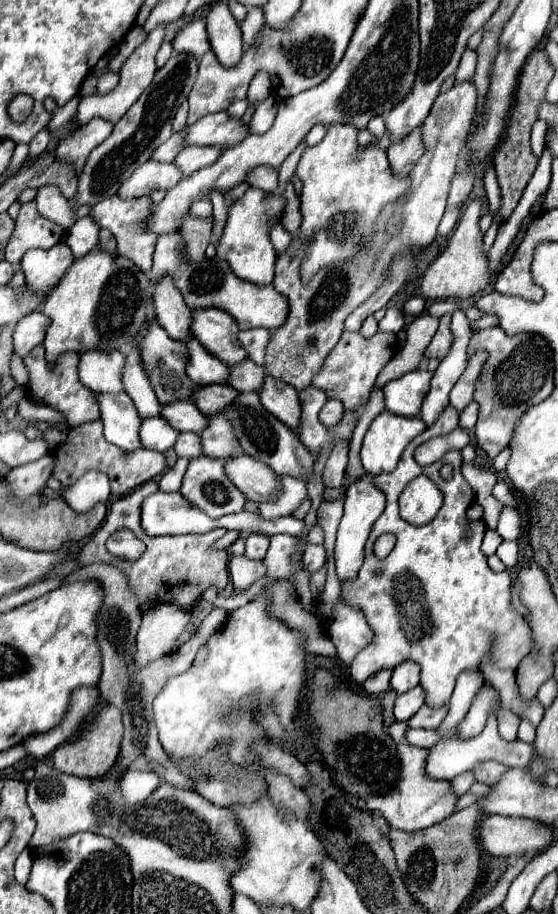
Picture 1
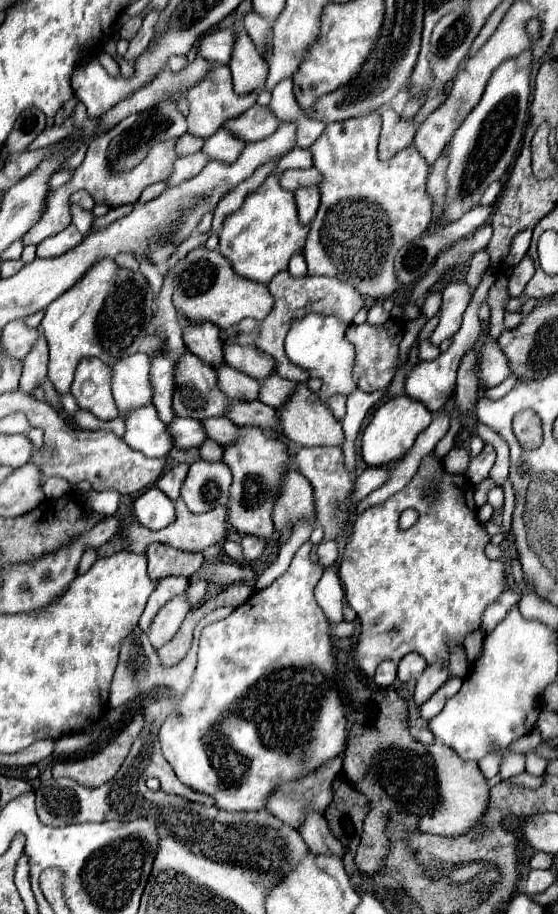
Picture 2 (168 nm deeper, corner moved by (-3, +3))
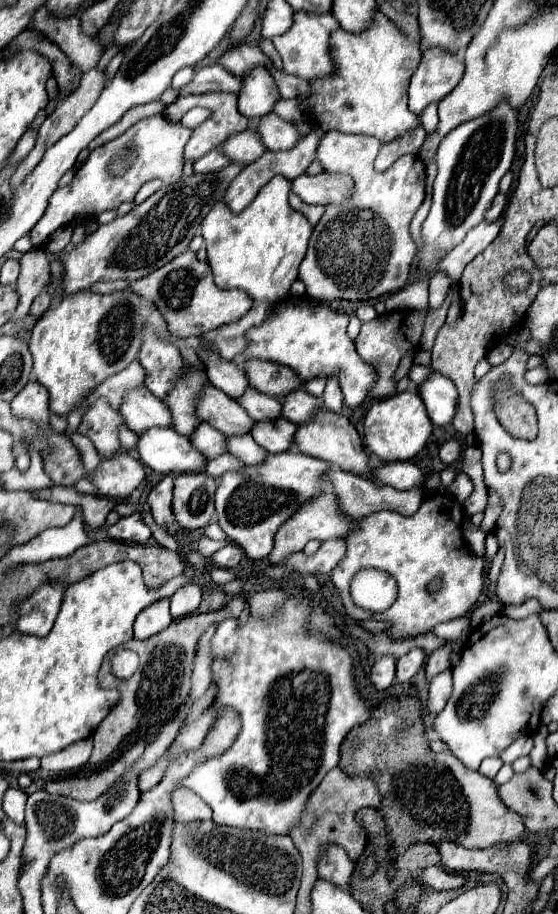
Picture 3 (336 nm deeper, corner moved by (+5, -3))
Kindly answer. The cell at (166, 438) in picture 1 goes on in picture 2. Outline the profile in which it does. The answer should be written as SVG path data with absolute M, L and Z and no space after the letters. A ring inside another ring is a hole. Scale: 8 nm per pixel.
M175 418L173 424L169 424L169 428L171 428L171 436L175 436L175 444L179 444L179 448L201 446L207 440L203 422L195 420L195 418Z

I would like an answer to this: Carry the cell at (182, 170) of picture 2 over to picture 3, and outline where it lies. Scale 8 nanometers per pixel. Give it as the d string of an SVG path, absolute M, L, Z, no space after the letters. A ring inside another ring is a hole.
M211 150L203 158L199 158L199 160L193 162L193 172L195 174L215 172L215 170L221 170L223 166L227 166L227 164L229 164L229 160L219 150Z

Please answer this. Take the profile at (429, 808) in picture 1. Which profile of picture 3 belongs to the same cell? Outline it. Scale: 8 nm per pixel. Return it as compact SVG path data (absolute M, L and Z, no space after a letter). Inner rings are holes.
M439 752L439 754L435 754L435 760L441 762L441 764L445 764L445 766L453 772L455 780L459 782L459 786L461 786L461 790L463 790L463 796L467 798L469 810L471 810L467 834L459 836L459 838L455 840L455 844L461 844L461 846L465 846L465 848L489 848L489 846L493 846L493 844L509 844L509 842L515 842L515 840L523 834L525 826L523 826L521 816L515 814L515 812L509 812L509 810L503 806L503 802L501 802L499 796L497 796L497 786L493 784L493 780L481 776L481 774L475 772L475 770L465 768L451 752Z

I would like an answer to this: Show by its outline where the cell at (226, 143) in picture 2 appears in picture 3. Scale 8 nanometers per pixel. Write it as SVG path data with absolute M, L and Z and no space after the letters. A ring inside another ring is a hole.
M245 130L243 134L233 134L231 138L227 138L227 142L223 142L223 146L219 146L223 150L223 154L227 154L227 158L235 164L251 164L257 158L261 158L261 154L267 150L263 146L263 142L259 140L255 130Z

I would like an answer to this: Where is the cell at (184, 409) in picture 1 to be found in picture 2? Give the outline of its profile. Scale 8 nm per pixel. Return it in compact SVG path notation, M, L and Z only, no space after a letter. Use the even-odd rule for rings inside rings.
M211 418L211 420L203 420L205 428L207 428L207 434L211 440L223 444L223 446L229 446L229 444L235 444L235 440L239 438L239 426L235 426L229 418Z

